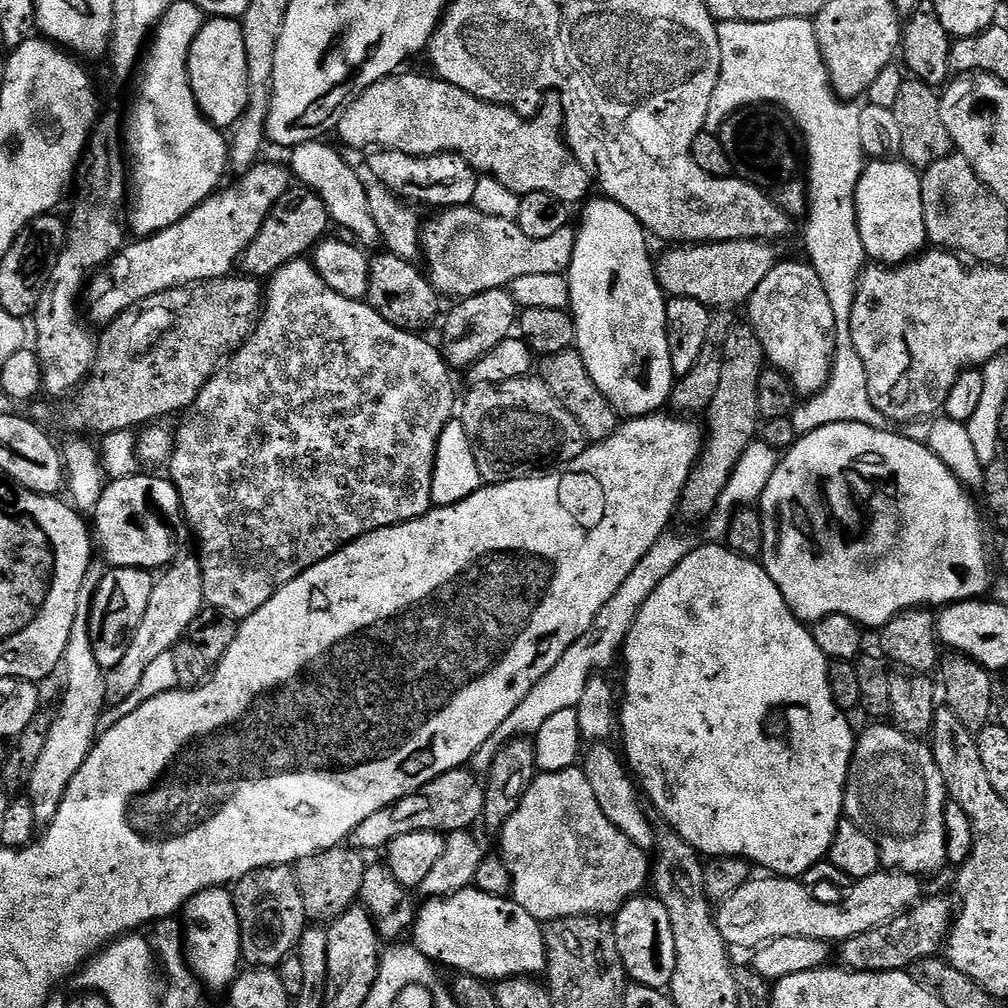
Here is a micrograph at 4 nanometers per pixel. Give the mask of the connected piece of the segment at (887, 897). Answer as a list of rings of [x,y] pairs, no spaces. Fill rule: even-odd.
[[[881,870],[855,881],[837,904],[815,900],[813,893],[796,878],[753,878],[723,901],[715,913],[716,925],[724,943],[736,948],[755,950],[778,938],[818,938],[843,942],[866,930],[889,924],[895,916],[907,912],[921,899],[921,877],[906,872]],[[845,899],[845,900],[844,900]],[[736,947],[736,948],[735,948]]]

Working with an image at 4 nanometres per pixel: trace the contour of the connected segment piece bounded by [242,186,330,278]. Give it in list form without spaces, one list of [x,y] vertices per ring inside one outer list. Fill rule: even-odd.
[[[289,187],[288,192],[278,198],[274,210],[270,210],[266,222],[262,222],[262,230],[258,230],[254,242],[250,242],[245,250],[242,257],[243,275],[249,278],[272,277],[282,266],[286,266],[286,262],[307,257],[325,239],[327,228],[330,228],[330,221],[326,202],[322,202],[322,198],[318,198],[318,194],[309,188]]]

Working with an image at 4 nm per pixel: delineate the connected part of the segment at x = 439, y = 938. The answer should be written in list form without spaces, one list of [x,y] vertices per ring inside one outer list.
[[[469,886],[449,896],[433,896],[423,903],[419,905],[410,936],[416,939],[413,940],[414,947],[433,964],[445,964],[446,967],[453,968],[453,973],[476,976],[485,982],[510,980],[514,976],[536,978],[547,969],[548,959],[541,921],[526,914],[526,910],[522,910],[522,906],[518,906],[515,900],[479,892],[475,886]]]

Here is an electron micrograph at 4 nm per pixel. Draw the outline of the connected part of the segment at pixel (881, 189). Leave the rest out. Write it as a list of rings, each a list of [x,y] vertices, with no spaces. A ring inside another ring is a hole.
[[[903,159],[872,160],[865,163],[862,178],[858,178],[856,191],[856,217],[858,218],[858,234],[862,234],[864,255],[869,261],[895,266],[905,264],[913,256],[919,256],[929,243],[926,230],[926,218],[922,214],[921,173]]]

